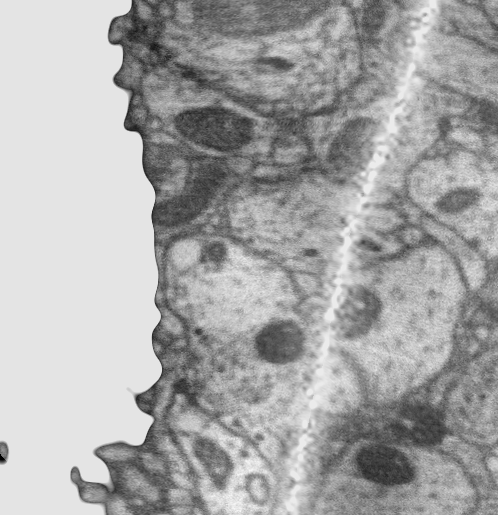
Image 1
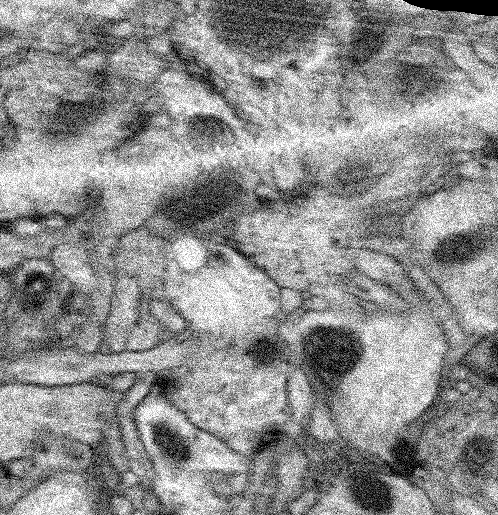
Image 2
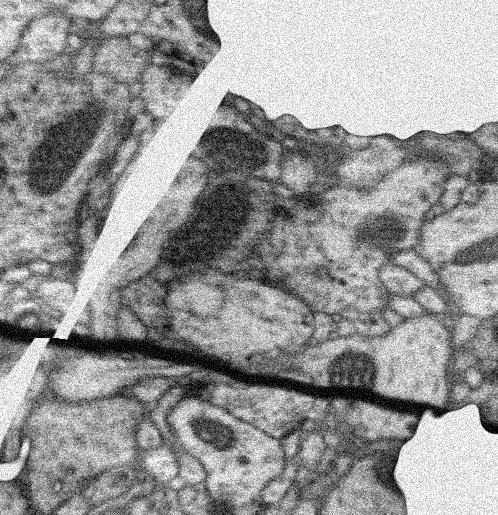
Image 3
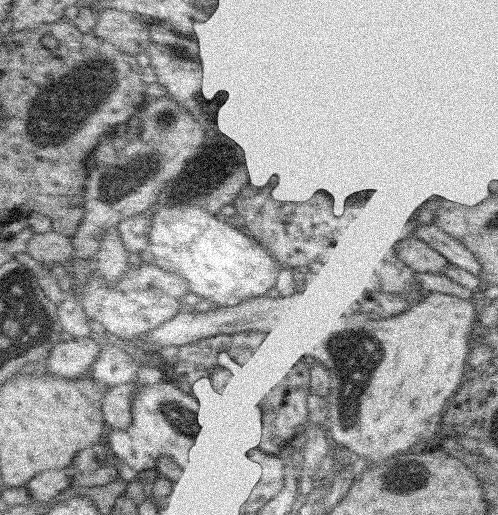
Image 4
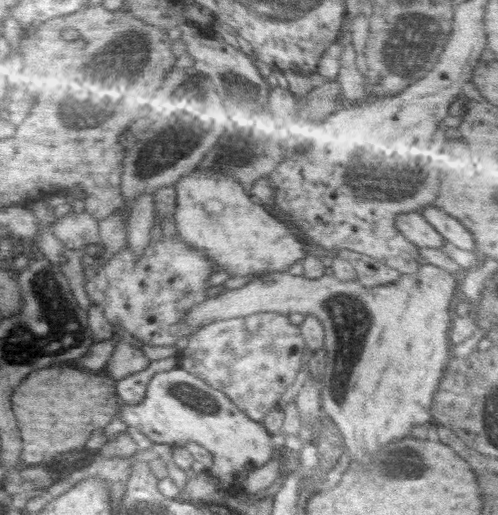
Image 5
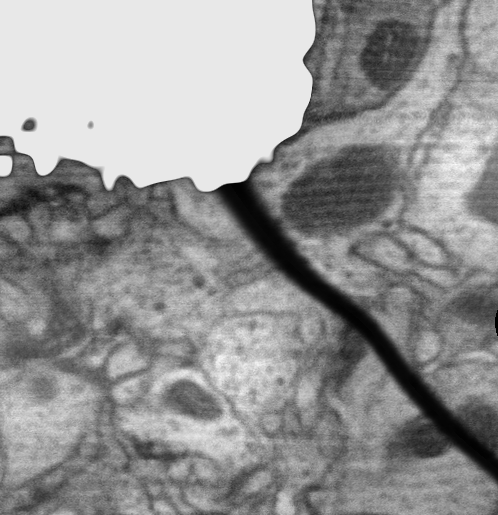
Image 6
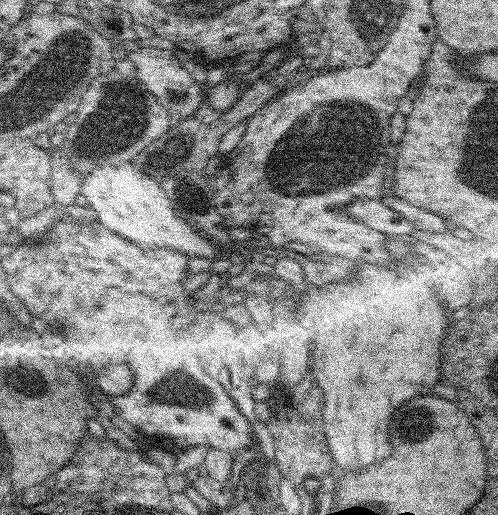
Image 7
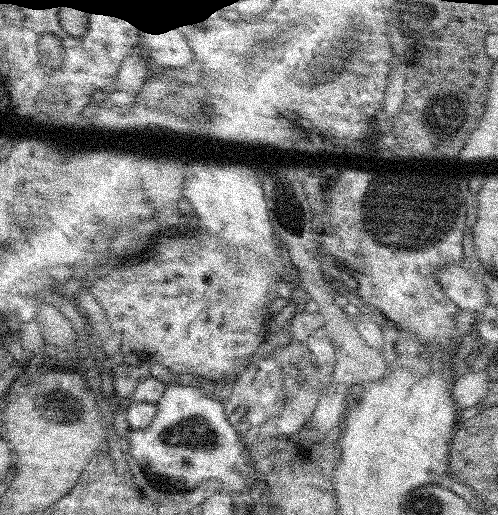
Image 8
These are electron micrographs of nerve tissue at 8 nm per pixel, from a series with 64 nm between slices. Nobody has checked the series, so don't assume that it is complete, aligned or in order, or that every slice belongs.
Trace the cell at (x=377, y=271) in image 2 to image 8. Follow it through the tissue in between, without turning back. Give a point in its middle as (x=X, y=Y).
(x=462, y=286)

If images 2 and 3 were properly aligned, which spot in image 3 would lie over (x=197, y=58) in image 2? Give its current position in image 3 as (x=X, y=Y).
(x=177, y=49)

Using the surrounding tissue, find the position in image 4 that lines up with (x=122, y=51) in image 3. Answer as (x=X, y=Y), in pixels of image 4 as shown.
(x=122, y=26)

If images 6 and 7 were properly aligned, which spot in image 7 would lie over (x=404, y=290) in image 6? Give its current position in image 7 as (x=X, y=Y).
(x=398, y=248)

